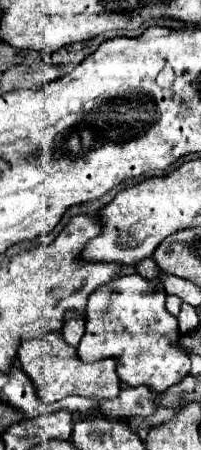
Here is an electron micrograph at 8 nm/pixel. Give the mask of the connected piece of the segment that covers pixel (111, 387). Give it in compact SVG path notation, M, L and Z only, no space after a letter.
M46 333L44 339L22 341L18 349L18 361L22 371L32 379L38 397L52 405L68 395L80 395L88 399L114 399L120 393L120 379L114 371L114 359L102 359L98 363L82 363L76 349L70 347L60 333Z

